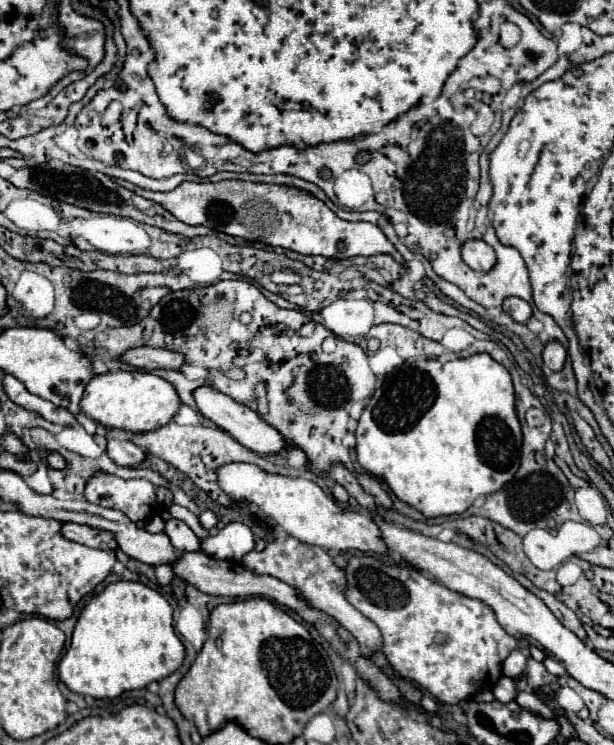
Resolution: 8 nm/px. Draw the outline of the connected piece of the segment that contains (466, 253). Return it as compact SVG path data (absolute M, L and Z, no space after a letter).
M472 238L462 244L462 260L476 272L486 272L494 266L496 254L490 244L486 244L482 238Z

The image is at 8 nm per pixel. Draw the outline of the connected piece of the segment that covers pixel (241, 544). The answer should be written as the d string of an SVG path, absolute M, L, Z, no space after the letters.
M232 522L224 526L216 536L208 536L206 540L202 540L202 552L218 560L240 562L252 548L252 532L242 522Z

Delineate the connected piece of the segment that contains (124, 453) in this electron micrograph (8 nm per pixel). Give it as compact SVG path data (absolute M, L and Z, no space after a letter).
M106 434L106 454L120 466L136 466L138 462L144 460L144 450L136 446L134 442L124 442L116 438L108 438Z

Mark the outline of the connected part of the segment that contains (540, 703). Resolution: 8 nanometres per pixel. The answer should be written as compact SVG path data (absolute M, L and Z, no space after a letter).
M518 690L516 692L516 702L518 702L518 706L522 706L524 710L528 710L528 712L532 712L536 716L542 716L542 718L548 718L548 720L554 718L554 712L550 710L550 706L540 696L536 696L534 692Z

